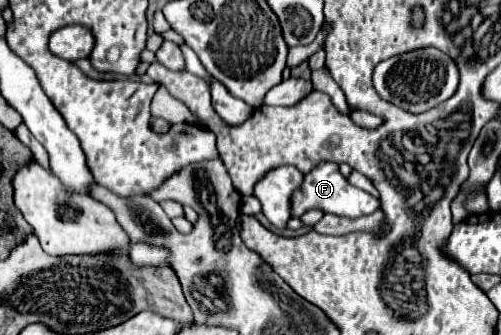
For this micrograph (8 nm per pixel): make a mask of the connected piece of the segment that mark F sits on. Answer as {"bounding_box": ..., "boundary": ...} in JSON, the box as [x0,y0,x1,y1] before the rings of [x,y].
{"bounding_box":[290,162,380,218],"boundary":[[[320,162],[312,172],[308,172],[304,176],[300,190],[296,190],[296,194],[292,194],[292,200],[294,200],[294,206],[290,206],[290,210],[292,210],[294,218],[300,218],[308,210],[322,210],[324,214],[340,214],[344,218],[360,218],[360,216],[372,214],[380,206],[380,202],[374,196],[352,186],[340,174],[340,168],[336,162]]]}

